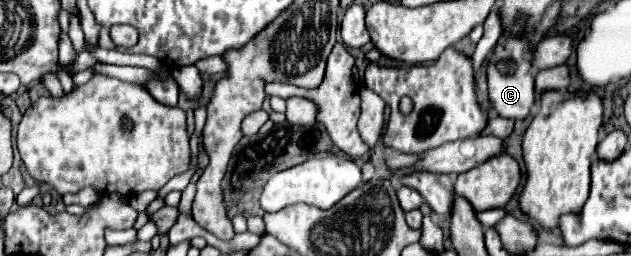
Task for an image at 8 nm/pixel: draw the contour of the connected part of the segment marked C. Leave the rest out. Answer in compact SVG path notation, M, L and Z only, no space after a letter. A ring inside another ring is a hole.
M500 36L498 44L494 46L488 58L486 78L488 78L488 96L490 96L488 108L494 110L500 118L518 120L518 118L526 118L534 110L536 104L534 74L532 74L530 52L526 52L526 40L522 40L522 36Z

